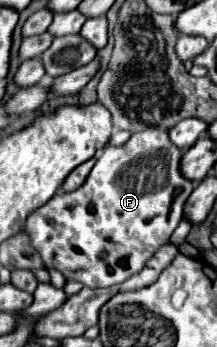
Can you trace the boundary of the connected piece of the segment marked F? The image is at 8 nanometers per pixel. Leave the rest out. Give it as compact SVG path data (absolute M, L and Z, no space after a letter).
M164 129L134 133L128 143L120 147L108 145L80 189L56 193L28 215L22 231L32 237L32 245L36 245L44 261L44 269L56 269L66 281L78 281L90 289L112 287L140 273L152 253L156 253L162 243L168 243L170 233L182 221L182 207L194 189L194 183L184 179L178 171L180 155L182 151L170 143L168 131Z

